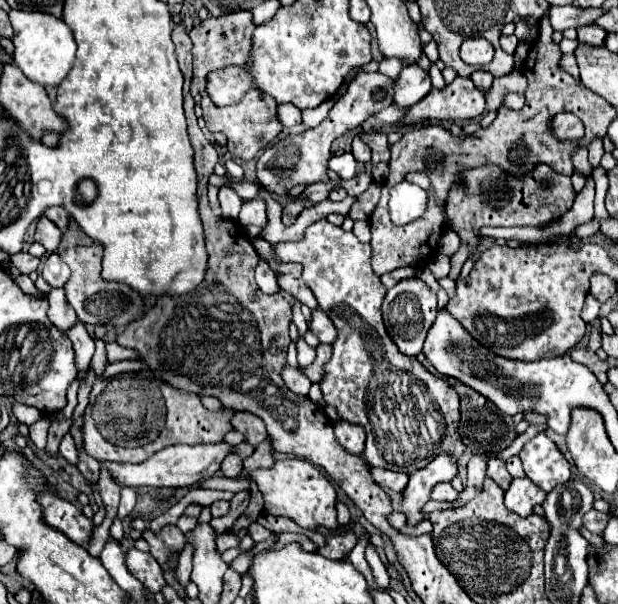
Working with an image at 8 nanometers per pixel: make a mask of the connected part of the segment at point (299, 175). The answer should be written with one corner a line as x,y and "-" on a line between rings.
381,71
359,73
357,79
349,85
349,91
335,101
327,119
319,127
307,129
297,135
285,135
263,151
263,155
257,159
257,179
269,193
277,193
277,195
285,195
299,185
329,183
331,179
327,175
329,171
327,161
331,157
331,143
337,137
341,137
345,131
359,127
365,119
393,105
395,103
393,95
395,95
395,79
383,75

